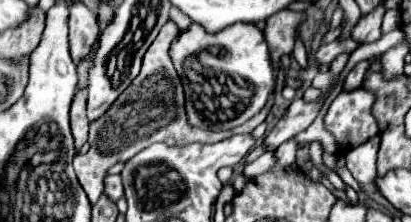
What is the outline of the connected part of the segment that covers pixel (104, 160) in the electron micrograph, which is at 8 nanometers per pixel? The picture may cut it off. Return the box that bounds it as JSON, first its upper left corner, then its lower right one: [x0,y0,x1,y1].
[74,22,274,204]

